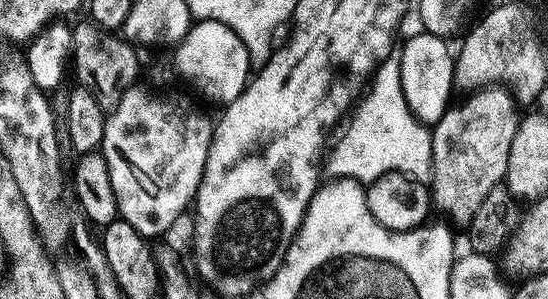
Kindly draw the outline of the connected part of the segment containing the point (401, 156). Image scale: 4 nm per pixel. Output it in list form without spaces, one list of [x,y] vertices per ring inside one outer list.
[[[390,55],[380,62],[371,81],[368,94],[359,98],[351,114],[352,122],[344,138],[333,147],[328,161],[326,157],[326,165],[333,169],[336,177],[350,177],[361,183],[370,183],[384,173],[407,173],[417,179],[431,178],[432,134],[429,126],[417,121],[408,110],[402,91],[399,56]]]

